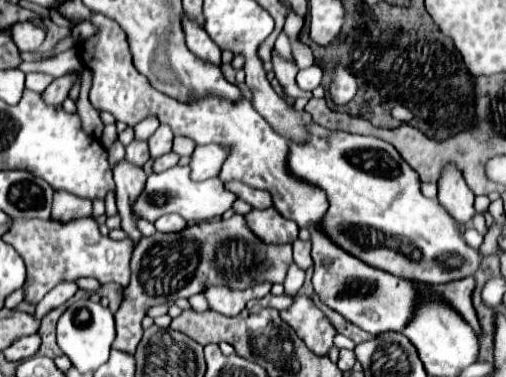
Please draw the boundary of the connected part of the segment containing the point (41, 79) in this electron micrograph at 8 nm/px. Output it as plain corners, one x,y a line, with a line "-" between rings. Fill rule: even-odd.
48,73
26,74
26,87
32,89
32,91
38,91
38,93
42,93
52,81
54,81
54,77
48,75

